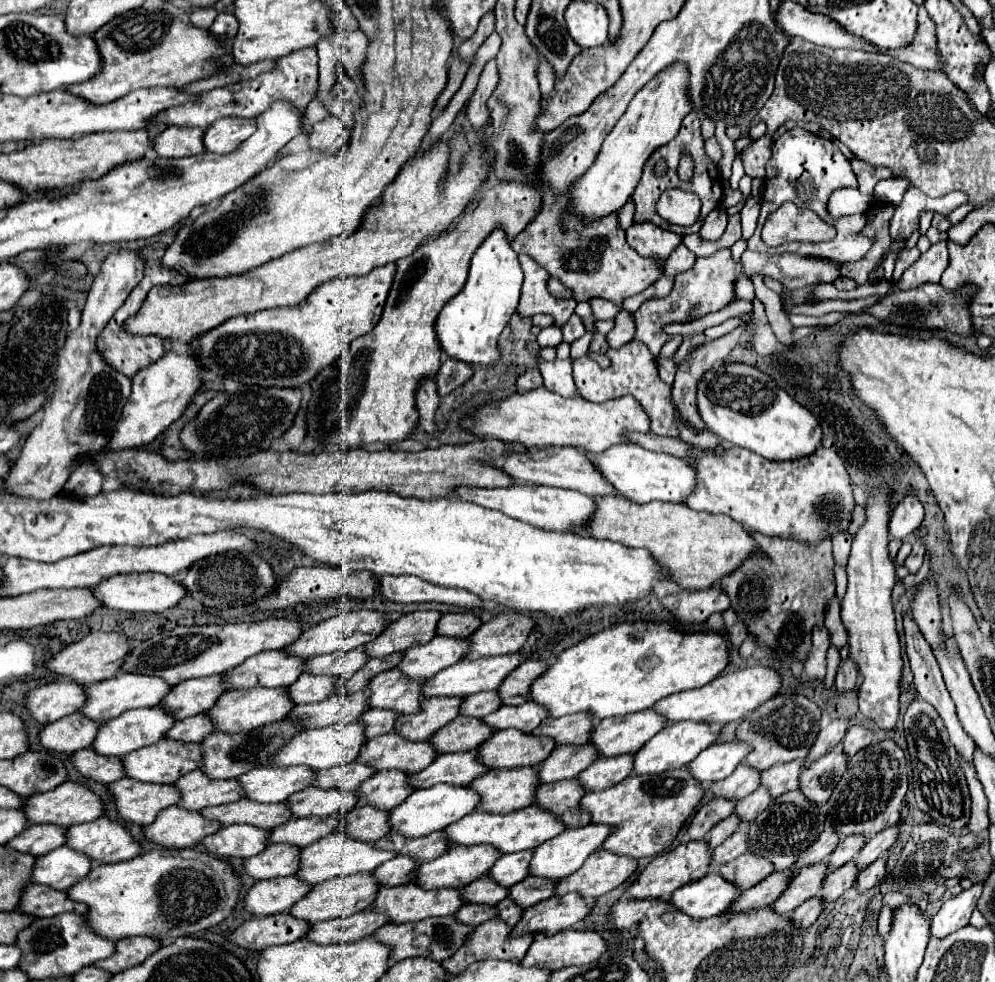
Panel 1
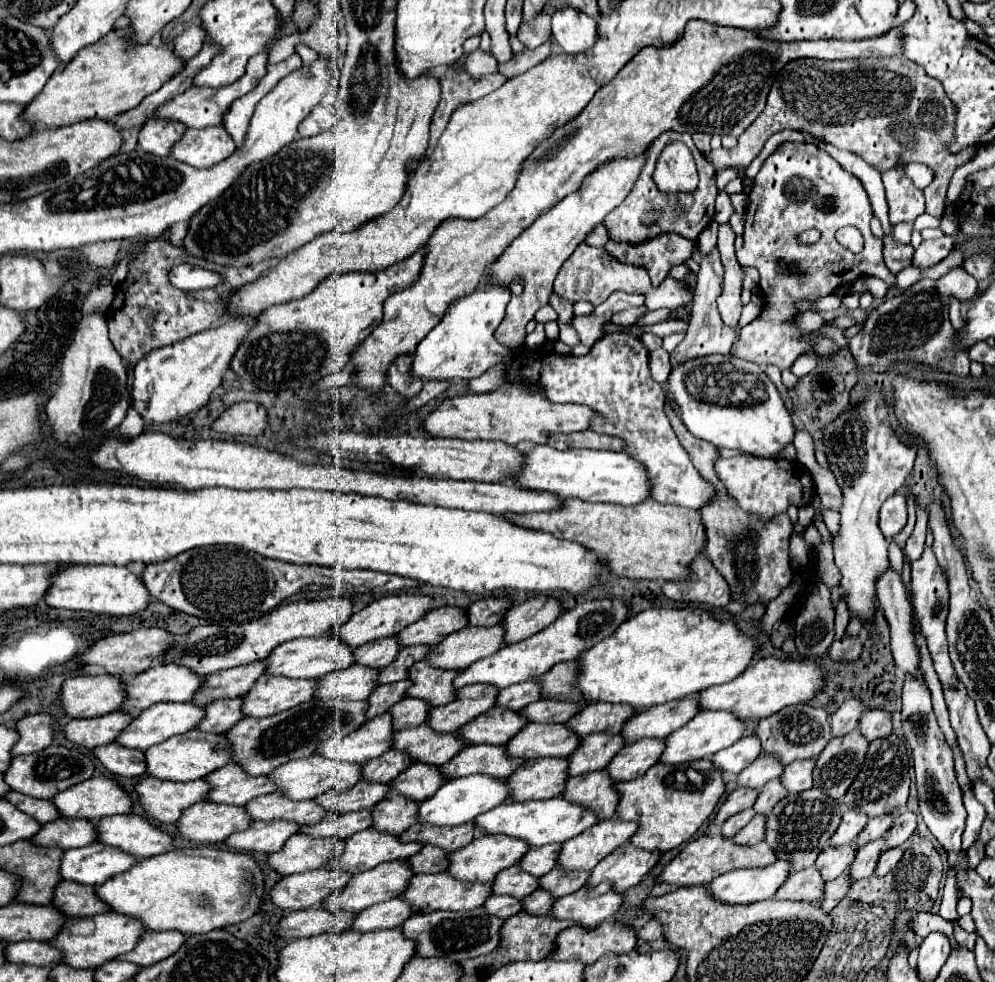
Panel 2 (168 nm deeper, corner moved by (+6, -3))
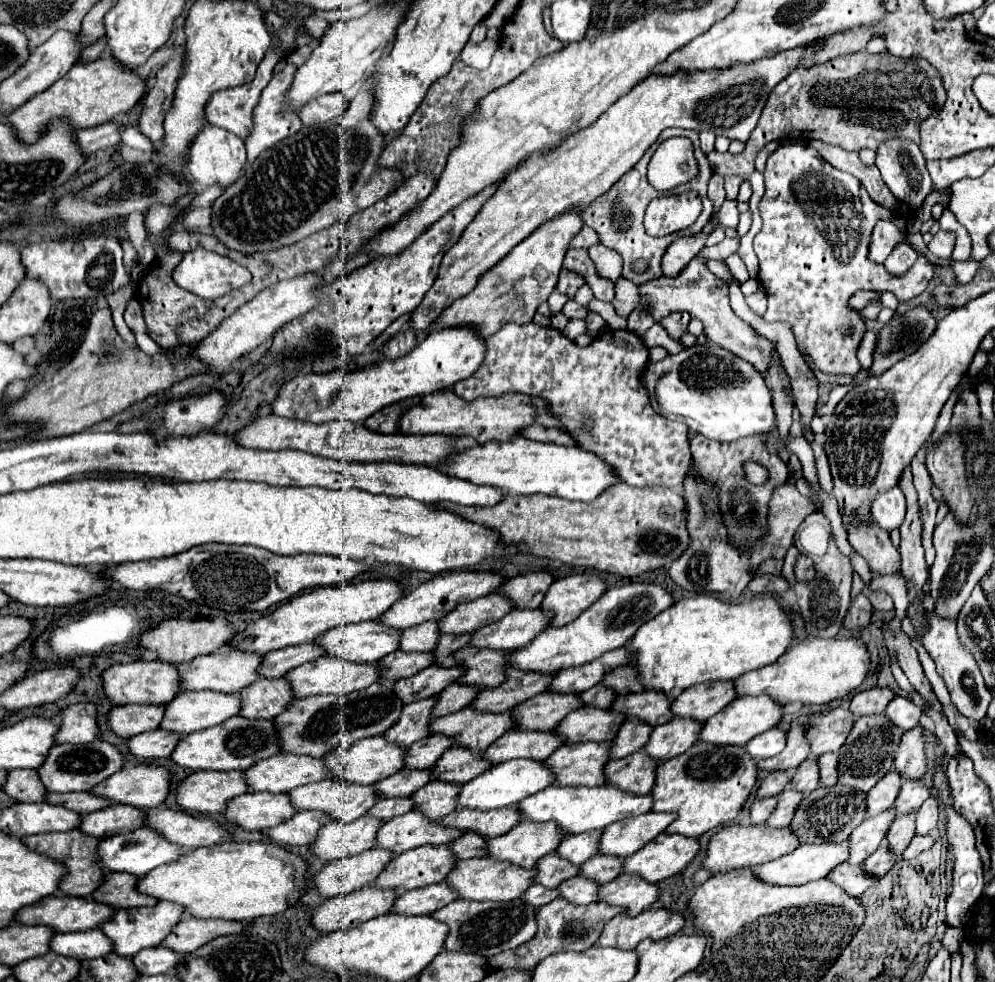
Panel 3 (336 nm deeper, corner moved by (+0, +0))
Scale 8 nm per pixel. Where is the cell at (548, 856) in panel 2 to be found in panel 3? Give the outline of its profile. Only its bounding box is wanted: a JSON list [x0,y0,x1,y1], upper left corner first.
[556,832,600,864]

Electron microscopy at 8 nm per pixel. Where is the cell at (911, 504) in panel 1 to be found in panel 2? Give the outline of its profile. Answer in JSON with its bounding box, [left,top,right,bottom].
[878,491,906,539]

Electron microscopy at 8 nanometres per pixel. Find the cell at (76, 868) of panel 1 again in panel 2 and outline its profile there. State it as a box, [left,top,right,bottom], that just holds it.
[60,843,138,885]

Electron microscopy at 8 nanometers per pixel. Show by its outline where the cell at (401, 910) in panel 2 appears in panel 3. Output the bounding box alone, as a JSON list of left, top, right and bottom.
[392,882,456,916]

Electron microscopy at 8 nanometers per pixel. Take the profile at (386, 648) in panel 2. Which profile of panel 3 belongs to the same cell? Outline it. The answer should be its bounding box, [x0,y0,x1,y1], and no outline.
[400,620,438,652]

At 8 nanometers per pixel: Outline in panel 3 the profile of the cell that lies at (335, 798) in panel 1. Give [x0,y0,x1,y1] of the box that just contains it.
[376,770,430,798]

